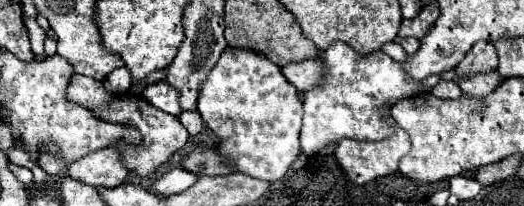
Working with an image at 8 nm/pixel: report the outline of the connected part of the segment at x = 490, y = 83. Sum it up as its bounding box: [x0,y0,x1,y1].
[459,72,501,96]

